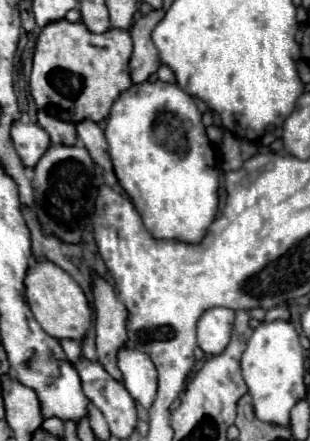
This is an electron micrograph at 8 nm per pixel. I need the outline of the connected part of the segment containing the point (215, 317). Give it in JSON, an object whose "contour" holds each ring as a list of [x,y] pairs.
{"contour":[[[210,308],[204,312],[198,320],[198,346],[204,354],[214,356],[226,348],[234,326],[234,316],[234,310],[228,308]]]}

